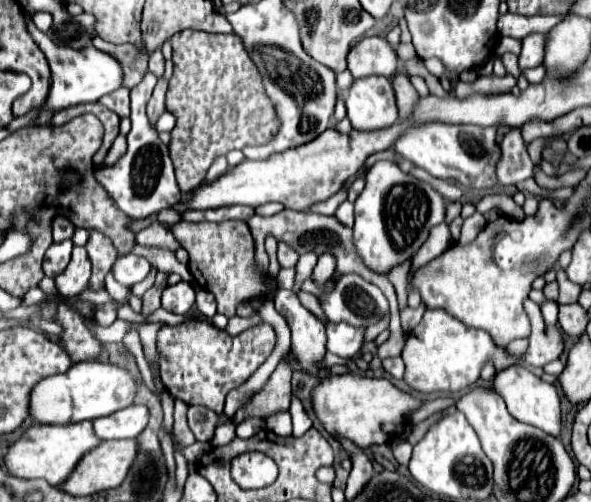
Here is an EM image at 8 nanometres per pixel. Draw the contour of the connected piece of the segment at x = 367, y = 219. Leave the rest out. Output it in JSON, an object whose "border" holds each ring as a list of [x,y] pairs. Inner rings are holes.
{"border":[[[377,161],[367,171],[365,189],[355,201],[357,221],[353,227],[353,245],[363,265],[373,273],[389,275],[393,267],[413,259],[408,278],[410,280],[421,265],[427,265],[431,259],[439,257],[453,243],[449,225],[443,223],[445,205],[447,199],[429,183],[417,181],[415,177],[403,173],[393,161]]]}

